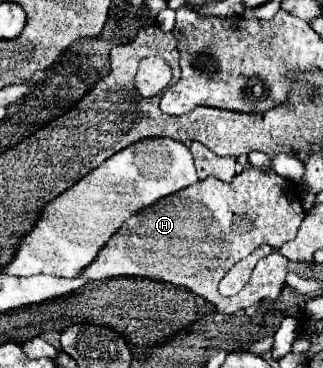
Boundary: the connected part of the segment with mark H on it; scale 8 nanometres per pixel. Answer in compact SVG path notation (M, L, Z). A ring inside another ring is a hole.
M254 166L234 176L230 182L206 178L134 214L80 276L90 280L118 276L158 280L160 276L164 282L172 282L174 286L182 286L202 296L212 304L214 314L236 314L238 310L246 312L252 304L266 298L276 300L284 286L288 260L276 250L296 236L298 226L306 216L296 192L298 190L290 180L284 180L276 172L260 172ZM262 244L270 244L274 254L256 264L252 280L244 286L242 294L222 298L218 282L238 260L252 254Z

